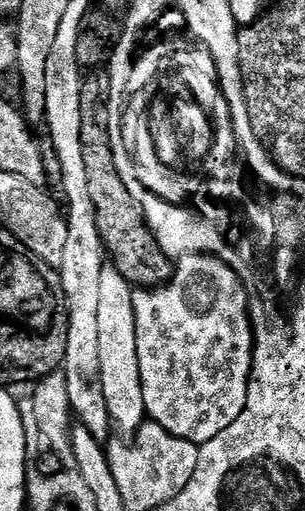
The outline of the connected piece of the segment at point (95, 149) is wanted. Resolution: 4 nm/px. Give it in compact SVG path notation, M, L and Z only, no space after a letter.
M96 74L89 79L90 82L81 84L80 142L84 146L88 194L96 210L97 229L100 230L103 247L113 258L113 267L120 270L126 281L136 288L158 287L171 279L175 265L153 236L137 197L130 190L130 185L126 184L125 176L122 176L121 168L118 167L113 120L105 109L108 102L108 78L104 74Z

